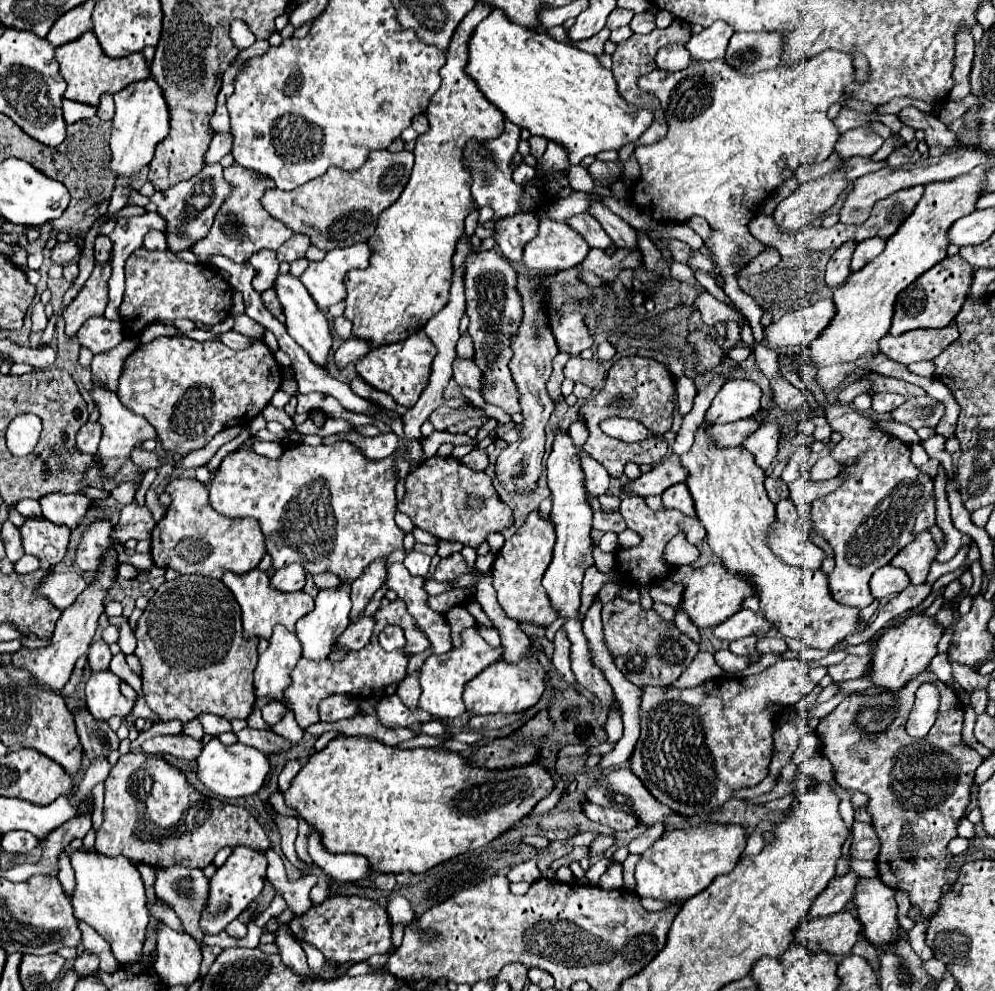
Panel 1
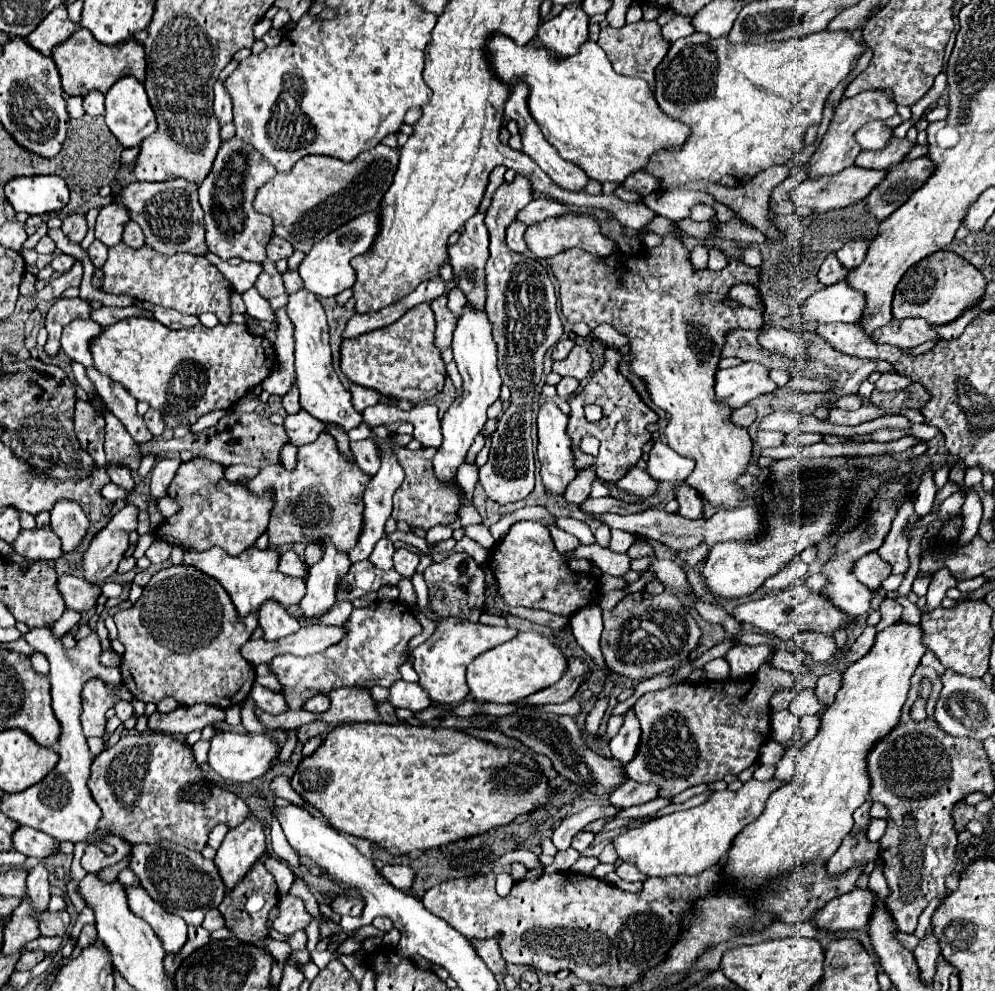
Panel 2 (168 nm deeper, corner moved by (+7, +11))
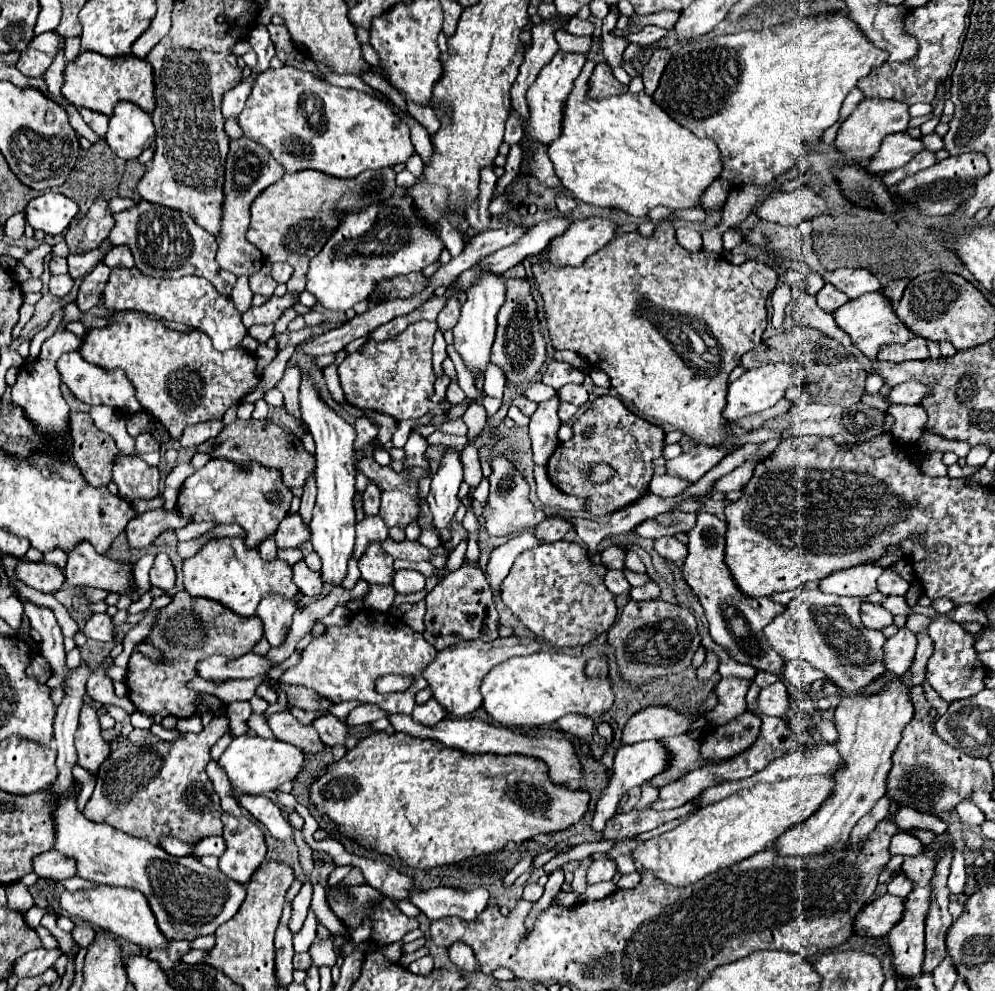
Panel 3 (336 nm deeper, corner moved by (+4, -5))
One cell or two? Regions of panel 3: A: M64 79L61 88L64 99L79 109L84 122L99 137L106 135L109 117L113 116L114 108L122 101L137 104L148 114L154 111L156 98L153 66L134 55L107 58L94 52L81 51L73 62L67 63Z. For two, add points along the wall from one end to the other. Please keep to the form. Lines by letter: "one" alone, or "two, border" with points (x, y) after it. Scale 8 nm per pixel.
A: two, border (79, 109), (87, 107), (104, 113), (108, 117)

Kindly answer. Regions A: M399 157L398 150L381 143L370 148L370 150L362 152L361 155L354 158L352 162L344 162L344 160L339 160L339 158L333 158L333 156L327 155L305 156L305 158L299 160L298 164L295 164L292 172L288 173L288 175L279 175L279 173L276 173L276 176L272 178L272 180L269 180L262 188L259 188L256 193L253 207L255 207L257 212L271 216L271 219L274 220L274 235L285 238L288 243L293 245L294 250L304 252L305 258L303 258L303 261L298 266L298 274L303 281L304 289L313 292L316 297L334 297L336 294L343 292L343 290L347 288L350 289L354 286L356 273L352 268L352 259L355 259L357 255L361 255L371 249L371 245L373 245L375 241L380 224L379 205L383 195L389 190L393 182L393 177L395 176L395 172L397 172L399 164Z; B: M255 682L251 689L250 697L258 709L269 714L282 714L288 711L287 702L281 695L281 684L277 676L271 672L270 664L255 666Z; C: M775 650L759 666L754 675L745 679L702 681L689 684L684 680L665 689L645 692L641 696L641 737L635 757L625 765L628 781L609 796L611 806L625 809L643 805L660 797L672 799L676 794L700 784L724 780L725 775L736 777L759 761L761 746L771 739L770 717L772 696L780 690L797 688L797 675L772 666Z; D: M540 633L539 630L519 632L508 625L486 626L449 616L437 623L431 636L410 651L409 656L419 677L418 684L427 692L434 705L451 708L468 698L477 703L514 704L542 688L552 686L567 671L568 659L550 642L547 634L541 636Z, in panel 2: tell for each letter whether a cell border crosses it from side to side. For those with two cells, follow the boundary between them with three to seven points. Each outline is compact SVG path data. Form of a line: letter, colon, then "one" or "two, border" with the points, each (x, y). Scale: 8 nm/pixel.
A: two, border (378, 209), (357, 215), (347, 223), (343, 223), (327, 233), (310, 248), (306, 255)
B: two, border (254, 684), (266, 686), (279, 693)
C: two, border (628, 779), (630, 778), (641, 783), (651, 783), (657, 789), (658, 796)
D: two, border (518, 632), (506, 641), (481, 653), (465, 669), (468, 697)

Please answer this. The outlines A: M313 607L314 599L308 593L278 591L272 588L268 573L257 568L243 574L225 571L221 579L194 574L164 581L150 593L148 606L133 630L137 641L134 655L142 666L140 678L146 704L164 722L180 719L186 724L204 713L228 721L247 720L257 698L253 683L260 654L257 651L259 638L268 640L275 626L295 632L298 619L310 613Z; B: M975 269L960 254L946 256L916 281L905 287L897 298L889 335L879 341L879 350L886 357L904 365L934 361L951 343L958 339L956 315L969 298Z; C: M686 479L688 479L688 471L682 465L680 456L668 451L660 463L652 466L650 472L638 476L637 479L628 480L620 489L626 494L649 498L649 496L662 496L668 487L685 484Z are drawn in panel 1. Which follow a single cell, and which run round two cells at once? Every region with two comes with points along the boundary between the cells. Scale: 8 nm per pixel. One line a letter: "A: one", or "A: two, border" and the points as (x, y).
A: two, border (221, 579), (240, 608), (242, 634), (246, 638), (258, 638)
B: two, border (954, 322), (950, 322), (941, 328), (921, 327), (896, 335), (889, 334)
C: one

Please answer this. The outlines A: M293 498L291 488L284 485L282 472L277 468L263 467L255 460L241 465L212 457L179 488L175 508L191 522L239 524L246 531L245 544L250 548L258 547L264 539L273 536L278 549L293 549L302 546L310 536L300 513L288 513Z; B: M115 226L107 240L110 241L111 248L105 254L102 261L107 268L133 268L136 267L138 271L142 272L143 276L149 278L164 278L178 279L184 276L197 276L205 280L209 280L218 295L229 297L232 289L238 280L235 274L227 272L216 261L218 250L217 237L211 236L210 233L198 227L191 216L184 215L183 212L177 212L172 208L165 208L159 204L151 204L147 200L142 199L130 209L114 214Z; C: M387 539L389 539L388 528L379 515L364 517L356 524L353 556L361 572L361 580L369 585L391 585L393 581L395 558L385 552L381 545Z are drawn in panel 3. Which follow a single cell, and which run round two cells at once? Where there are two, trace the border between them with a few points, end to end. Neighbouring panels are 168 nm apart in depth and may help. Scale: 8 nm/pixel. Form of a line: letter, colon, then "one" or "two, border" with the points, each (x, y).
A: two, border (287, 512), (273, 532), (273, 535)
B: two, border (111, 247), (118, 245), (126, 246), (135, 266)
C: two, border (380, 543), (372, 540), (356, 560)

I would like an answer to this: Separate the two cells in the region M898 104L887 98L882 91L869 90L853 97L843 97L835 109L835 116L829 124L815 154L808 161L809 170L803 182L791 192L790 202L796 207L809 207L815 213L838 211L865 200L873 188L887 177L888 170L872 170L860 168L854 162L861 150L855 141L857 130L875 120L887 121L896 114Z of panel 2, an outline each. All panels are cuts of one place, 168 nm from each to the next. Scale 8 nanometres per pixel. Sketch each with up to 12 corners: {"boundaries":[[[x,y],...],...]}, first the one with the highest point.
{"boundaries":[[[882,91],[843,97],[806,179],[854,165],[857,130],[887,121],[898,104]],[[851,165],[805,179],[791,192],[796,207],[838,211],[865,200],[888,170]]]}

